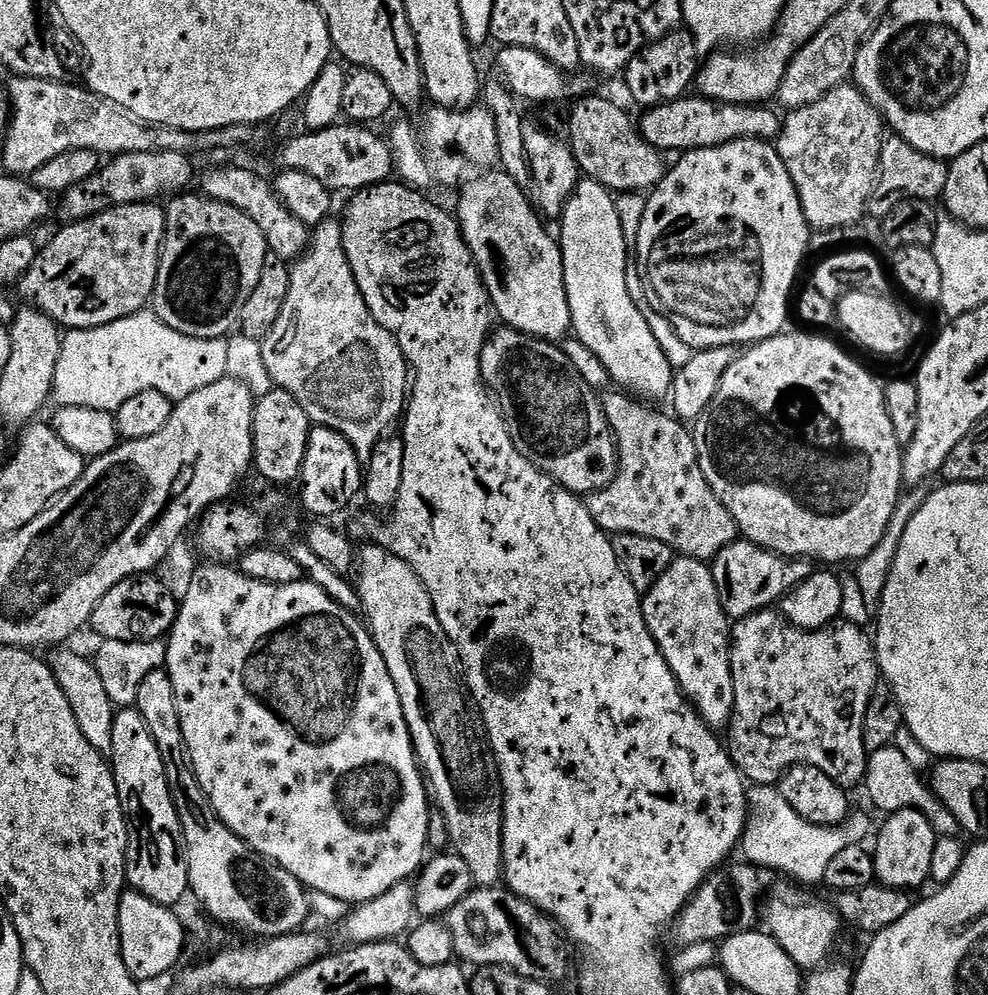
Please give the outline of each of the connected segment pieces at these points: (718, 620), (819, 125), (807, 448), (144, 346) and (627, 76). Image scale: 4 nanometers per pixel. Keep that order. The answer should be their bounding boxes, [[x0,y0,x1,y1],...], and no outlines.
[[642,555,734,729],[778,82,885,232],[694,332,905,566],[52,310,228,414],[622,30,702,110]]

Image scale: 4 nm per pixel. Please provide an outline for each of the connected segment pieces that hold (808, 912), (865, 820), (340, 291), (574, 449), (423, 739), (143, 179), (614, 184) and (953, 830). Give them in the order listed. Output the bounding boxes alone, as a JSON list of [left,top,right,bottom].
[[762,892,842,970],[740,785,871,884],[261,218,410,462],[480,326,620,494],[354,542,504,888],[58,152,192,222],[566,95,666,194],[863,745,962,837]]

